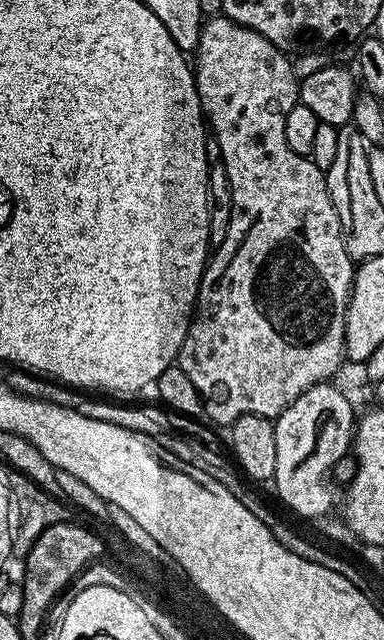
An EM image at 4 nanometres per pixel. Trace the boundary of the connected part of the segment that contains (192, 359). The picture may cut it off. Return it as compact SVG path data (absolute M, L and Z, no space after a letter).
M217 16L205 23L198 33L198 66L193 67L194 83L198 85L198 95L202 101L202 112L209 129L212 131L213 141L220 148L220 164L228 172L228 184L230 185L230 223L224 236L224 244L220 244L211 253L206 271L202 274L202 283L198 289L198 301L195 305L190 320L190 327L184 336L184 344L178 353L176 364L196 384L196 388L202 397L202 408L205 417L210 417L214 422L229 424L245 414L264 416L271 420L277 418L296 396L300 396L308 388L312 388L318 382L333 379L333 374L344 363L346 345L344 344L344 328L346 327L346 306L350 303L350 289L354 283L356 269L355 259L346 251L346 241L342 239L342 225L340 216L332 204L332 196L328 192L326 175L310 157L305 154L292 152L288 148L288 139L284 137L284 120L288 120L288 112L299 101L298 87L299 75L294 75L290 62L285 58L283 51L264 36L260 36L255 30L244 28L236 24L231 18Z

